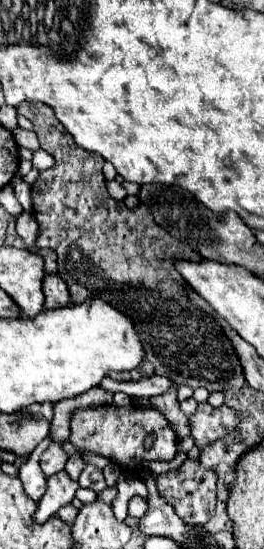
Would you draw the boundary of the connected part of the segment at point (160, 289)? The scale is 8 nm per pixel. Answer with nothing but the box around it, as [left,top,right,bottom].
[17,105,247,437]

